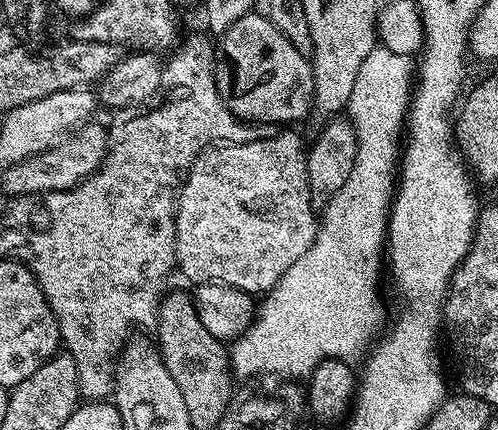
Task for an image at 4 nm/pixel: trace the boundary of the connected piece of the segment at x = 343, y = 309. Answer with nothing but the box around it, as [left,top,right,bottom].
[228,45,415,377]

